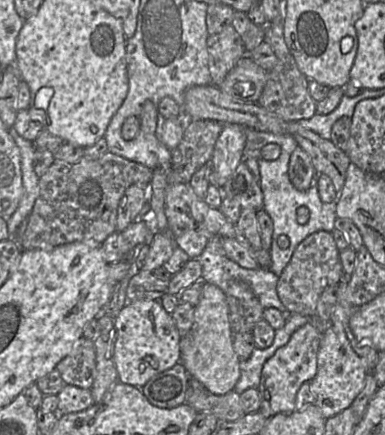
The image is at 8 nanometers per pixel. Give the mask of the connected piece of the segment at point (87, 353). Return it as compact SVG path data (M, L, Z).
M82 337L73 351L57 364L56 370L65 384L90 389L96 375L94 341Z

